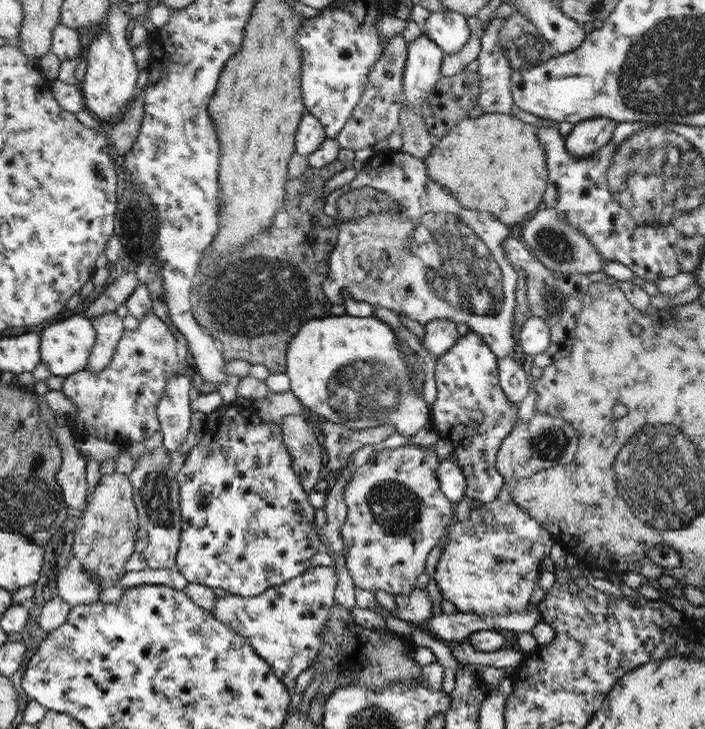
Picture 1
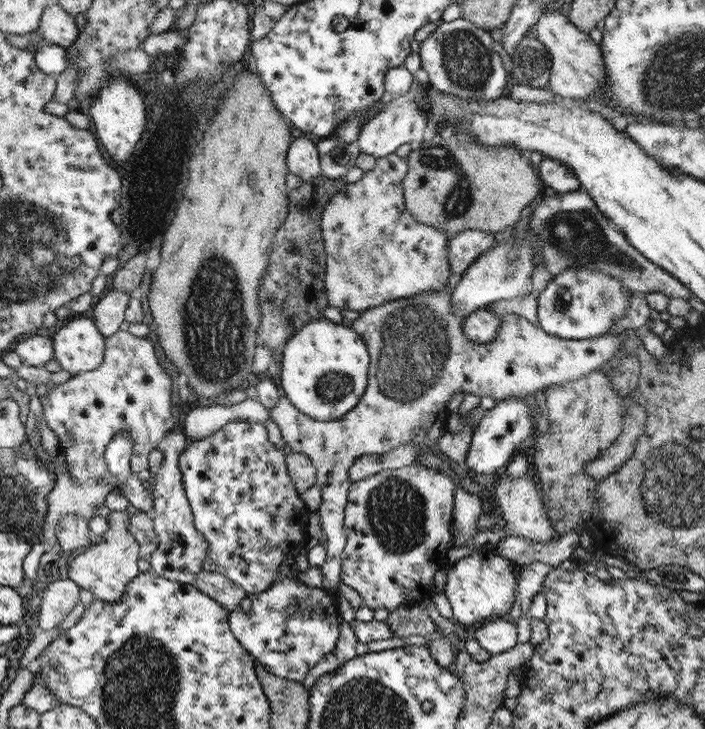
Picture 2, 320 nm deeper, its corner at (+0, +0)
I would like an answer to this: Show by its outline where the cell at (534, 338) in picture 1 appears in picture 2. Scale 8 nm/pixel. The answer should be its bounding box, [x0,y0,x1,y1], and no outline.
[537,269,633,340]

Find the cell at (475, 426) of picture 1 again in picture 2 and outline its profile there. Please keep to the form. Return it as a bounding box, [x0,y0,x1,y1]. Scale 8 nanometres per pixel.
[464,307,501,344]

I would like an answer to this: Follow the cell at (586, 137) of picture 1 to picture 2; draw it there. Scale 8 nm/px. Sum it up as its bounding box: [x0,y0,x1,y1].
[537,157,581,193]

